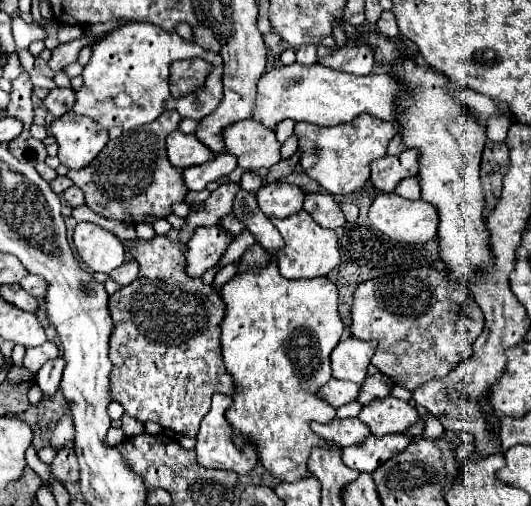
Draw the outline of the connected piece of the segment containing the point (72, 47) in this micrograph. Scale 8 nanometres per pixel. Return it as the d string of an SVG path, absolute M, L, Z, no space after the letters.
M84 33L84 35L82 35L80 39L76 39L76 41L60 43L60 45L52 51L52 59L48 61L48 65L52 67L54 73L60 71L60 69L64 69L66 65L74 63L76 57L78 57L78 53L80 53L80 49L82 49L84 45L92 45L92 41L94 41L94 39L92 39L88 33Z

